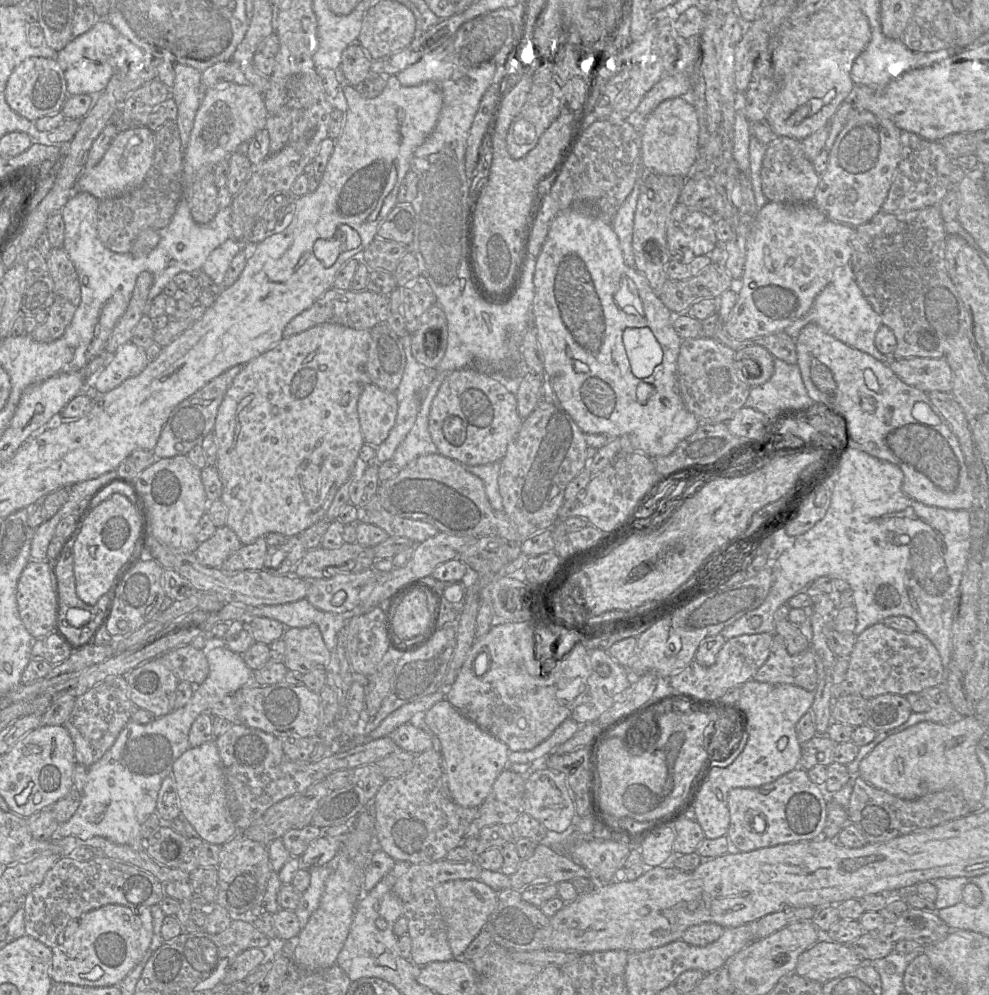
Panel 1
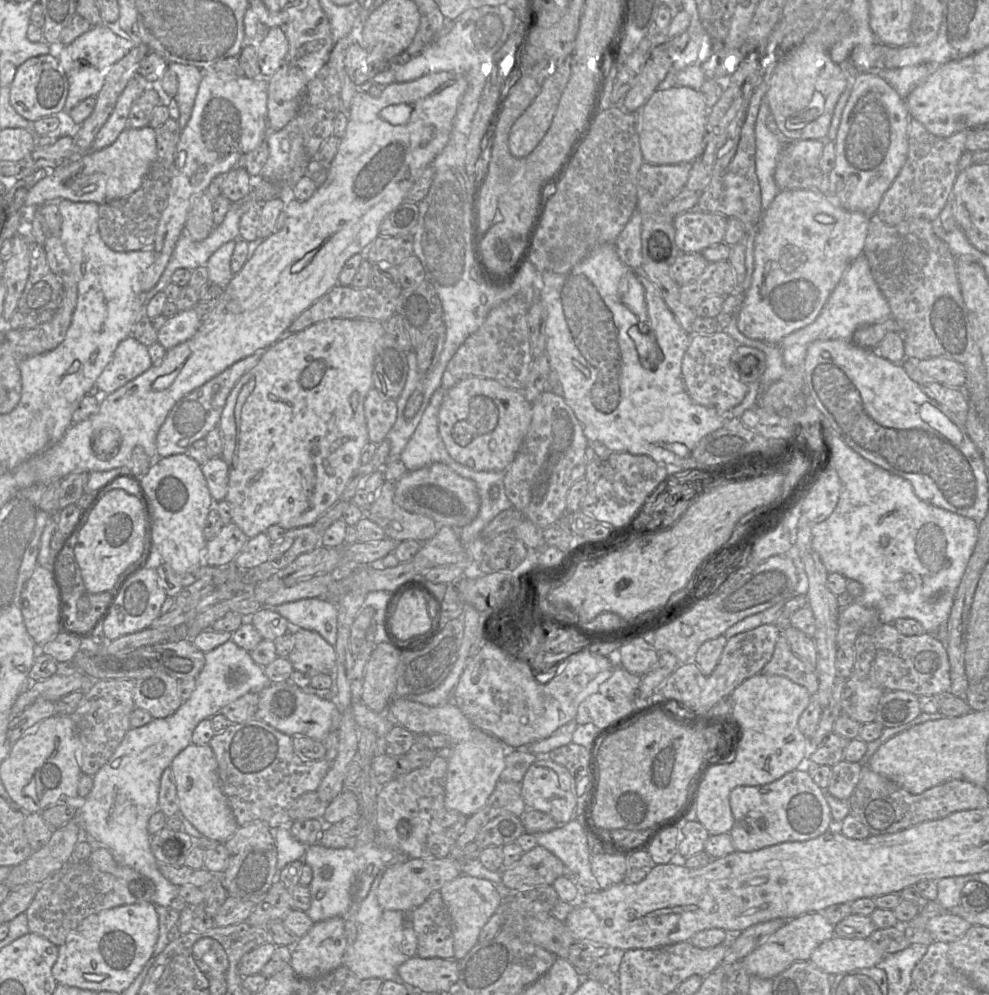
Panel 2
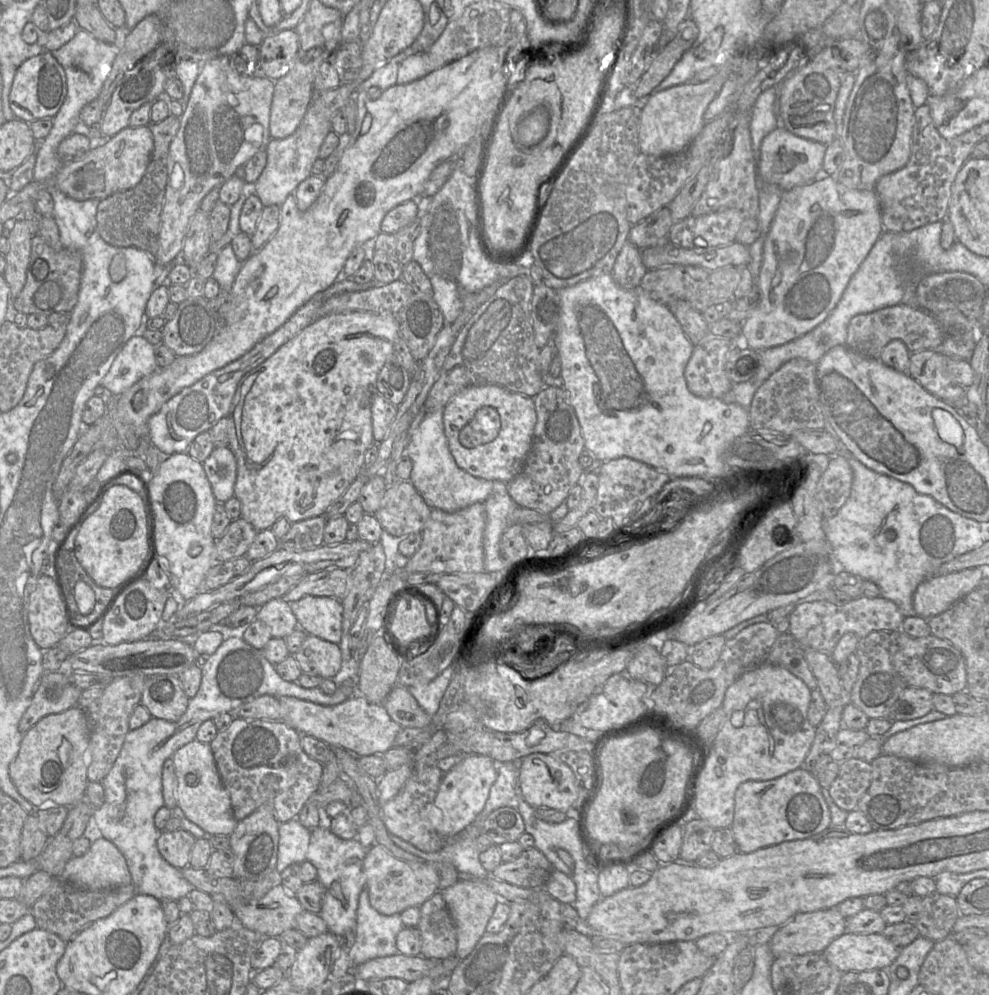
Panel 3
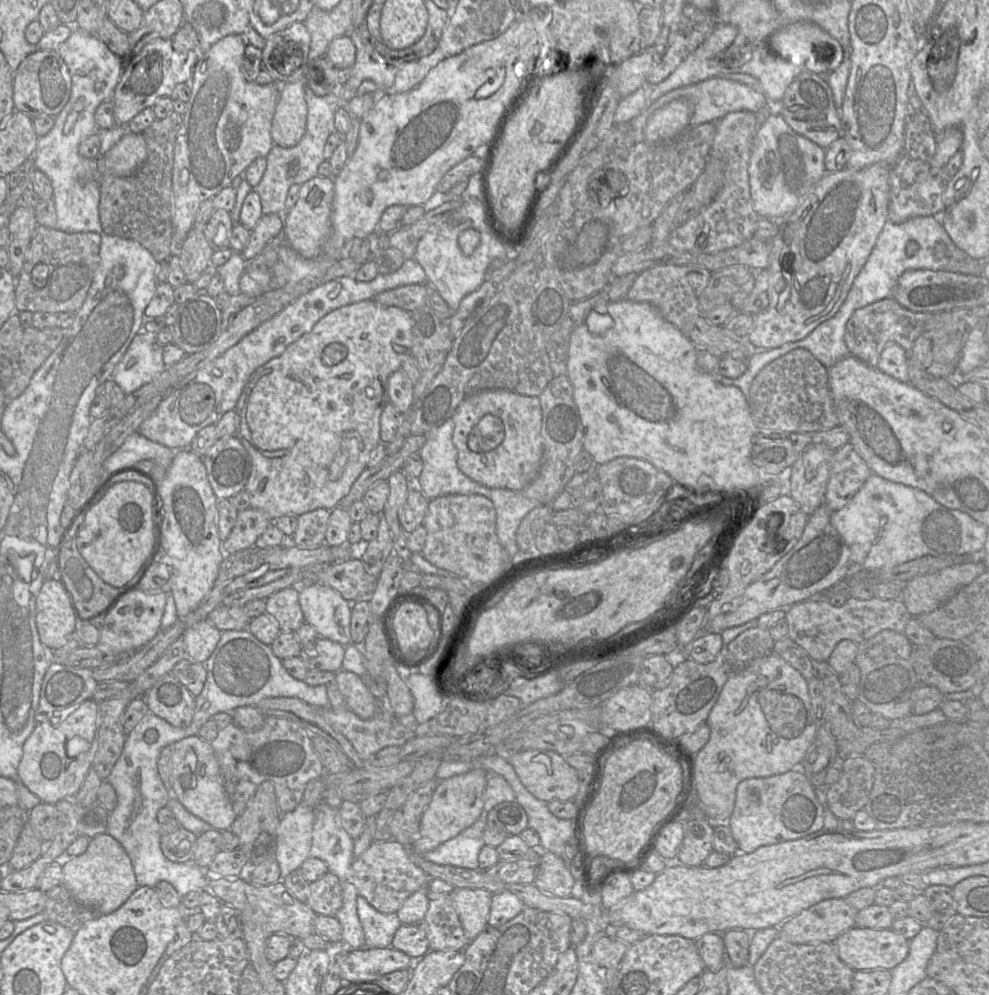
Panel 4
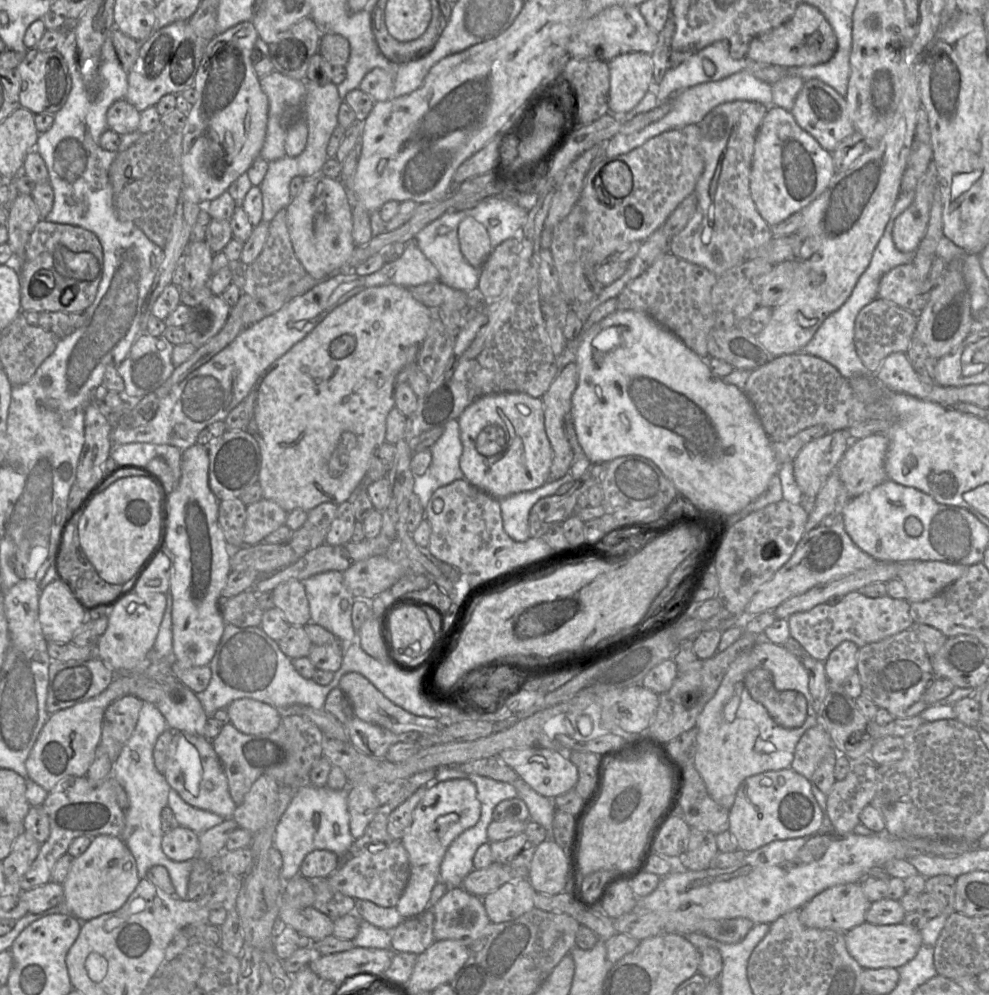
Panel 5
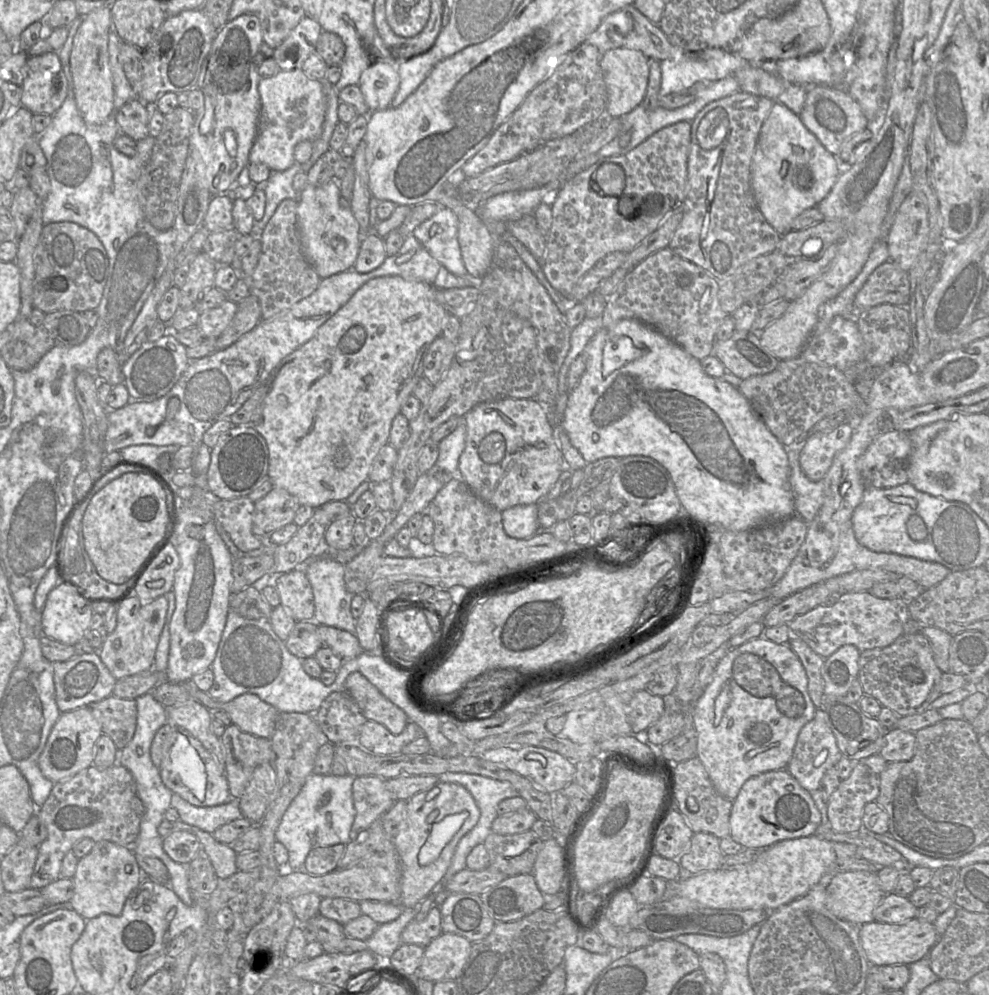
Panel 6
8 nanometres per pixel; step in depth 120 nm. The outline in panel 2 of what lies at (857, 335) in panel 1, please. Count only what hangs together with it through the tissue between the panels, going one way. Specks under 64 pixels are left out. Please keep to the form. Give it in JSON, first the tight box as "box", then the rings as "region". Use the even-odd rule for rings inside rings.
{"box":[778,253,892,369],"region":[[[862,253],[846,269],[816,320],[785,336],[778,346],[787,369],[802,368],[807,348],[812,342],[827,340],[852,341],[852,336],[859,327],[881,323],[890,317],[892,317],[892,314],[889,304],[873,278],[866,256]]]}

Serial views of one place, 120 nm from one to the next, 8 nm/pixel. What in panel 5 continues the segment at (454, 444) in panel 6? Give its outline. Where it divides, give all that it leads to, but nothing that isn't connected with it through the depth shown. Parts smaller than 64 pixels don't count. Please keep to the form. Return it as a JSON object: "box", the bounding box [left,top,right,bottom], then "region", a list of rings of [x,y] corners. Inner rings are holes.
{"box":[426,420,465,487],"region":[[[458,420],[449,421],[444,426],[442,436],[430,450],[432,462],[426,473],[430,473],[438,481],[439,487],[465,478],[460,468],[463,446]]]}

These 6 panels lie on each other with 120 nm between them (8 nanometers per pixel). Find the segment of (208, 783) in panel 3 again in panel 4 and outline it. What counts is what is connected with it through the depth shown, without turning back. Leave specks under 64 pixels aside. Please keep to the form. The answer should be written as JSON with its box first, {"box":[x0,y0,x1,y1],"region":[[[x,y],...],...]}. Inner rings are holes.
{"box":[171,735,237,831],"region":[[[199,735],[174,743],[171,759],[171,795],[190,813],[219,831],[230,830],[237,815],[225,789],[221,769],[210,742]]]}

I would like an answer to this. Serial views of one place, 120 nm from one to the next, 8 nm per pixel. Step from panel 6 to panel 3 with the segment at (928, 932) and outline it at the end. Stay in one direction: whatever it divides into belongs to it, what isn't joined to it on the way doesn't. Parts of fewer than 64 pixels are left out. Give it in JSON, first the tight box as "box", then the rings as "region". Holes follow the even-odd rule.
{"box":[822,933,900,973],"region":[[[844,933],[825,948],[822,956],[843,973],[861,972],[886,969],[900,949],[882,933]]]}

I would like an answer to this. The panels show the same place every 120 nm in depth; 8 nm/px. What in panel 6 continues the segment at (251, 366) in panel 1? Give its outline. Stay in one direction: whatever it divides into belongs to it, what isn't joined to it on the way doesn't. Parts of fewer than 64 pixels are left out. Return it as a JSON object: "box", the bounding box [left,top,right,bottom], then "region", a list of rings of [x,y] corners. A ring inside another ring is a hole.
{"box":[250,276,449,508],"region":[[[399,276],[377,277],[361,286],[350,300],[330,319],[319,327],[315,335],[300,348],[285,357],[270,373],[266,383],[266,393],[255,409],[250,425],[265,439],[268,448],[268,478],[274,487],[282,488],[294,496],[300,505],[320,508],[330,501],[346,499],[364,481],[373,461],[382,447],[389,443],[392,422],[407,398],[413,394],[418,380],[424,376],[423,360],[432,342],[443,331],[443,321],[449,314],[437,301],[434,285],[407,281]]]}

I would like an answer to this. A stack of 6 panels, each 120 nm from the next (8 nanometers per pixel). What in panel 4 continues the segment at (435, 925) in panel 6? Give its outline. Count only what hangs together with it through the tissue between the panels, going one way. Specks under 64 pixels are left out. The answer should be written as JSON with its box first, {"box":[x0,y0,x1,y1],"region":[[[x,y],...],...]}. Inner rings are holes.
{"box":[391,922,430,961],"region":[[[425,922],[401,925],[394,935],[391,947],[414,961],[421,959],[430,951]]]}

